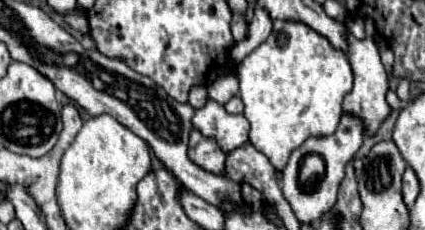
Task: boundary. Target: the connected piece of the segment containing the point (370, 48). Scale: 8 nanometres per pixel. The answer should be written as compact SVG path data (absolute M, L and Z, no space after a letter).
M349 30L345 32L345 40L347 40L347 56L349 56L349 62L351 62L351 68L353 68L353 76L355 76L355 82L353 82L353 90L345 96L343 100L343 110L347 114L355 114L355 116L361 116L365 120L365 126L367 126L367 134L375 134L379 124L389 116L391 108L389 104L385 102L385 92L387 92L387 72L381 64L381 58L379 58L379 50L377 50L377 44L371 36L363 38L363 40L357 40Z

